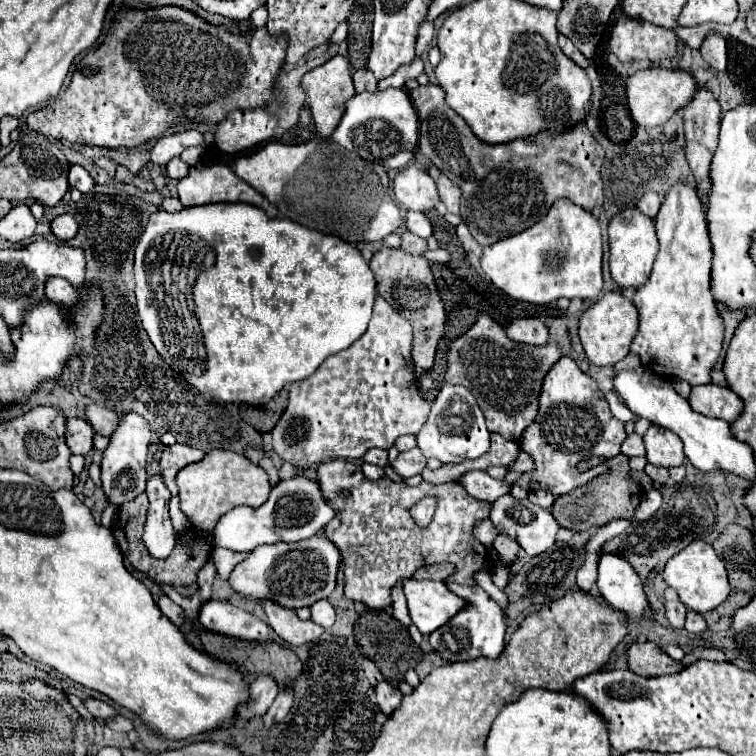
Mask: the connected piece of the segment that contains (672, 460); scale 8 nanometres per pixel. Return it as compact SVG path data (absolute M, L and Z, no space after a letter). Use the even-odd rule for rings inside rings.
M651 426L645 436L643 436L645 448L647 448L647 460L655 466L671 468L671 466L681 466L685 462L683 454L683 442L677 438L677 434L661 428L661 426Z

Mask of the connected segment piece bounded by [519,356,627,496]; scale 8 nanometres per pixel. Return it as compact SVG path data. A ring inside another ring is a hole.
M563 356L559 362L553 364L549 374L543 382L543 392L539 398L539 418L529 426L521 438L521 450L533 456L535 470L525 472L519 480L519 484L527 490L543 488L555 496L567 494L595 476L607 472L607 464L599 464L591 470L581 472L577 468L579 462L601 456L601 458L613 458L621 450L621 444L625 440L625 424L617 418L613 418L609 404L599 390L597 382L581 372L581 368L575 364L573 358Z

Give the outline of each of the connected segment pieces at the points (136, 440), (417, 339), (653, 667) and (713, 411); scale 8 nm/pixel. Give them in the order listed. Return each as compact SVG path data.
M139 414L123 416L119 428L111 434L111 442L103 452L103 460L101 460L101 482L103 482L105 496L113 506L119 508L121 504L145 492L145 482L147 482L145 466L147 466L149 440L151 440L151 426Z
M381 248L373 256L369 266L375 274L379 296L383 296L413 326L413 350L411 350L413 364L421 366L423 370L429 370L433 366L435 350L445 328L445 308L439 298L439 292L429 268L429 260L425 256L405 254L401 248Z
M635 642L627 650L627 662L629 668L645 678L653 676L665 676L665 674L677 674L685 666L673 658L669 658L657 644L653 642Z
M715 384L693 386L689 394L689 404L695 412L711 418L721 418L733 422L743 412L743 402L735 392Z

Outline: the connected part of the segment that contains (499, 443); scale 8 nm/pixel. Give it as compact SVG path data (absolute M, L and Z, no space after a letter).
M491 434L491 450L485 456L465 464L463 468L465 470L487 470L489 466L511 466L517 460L519 452L521 452L519 444L509 442L501 438L499 434Z

